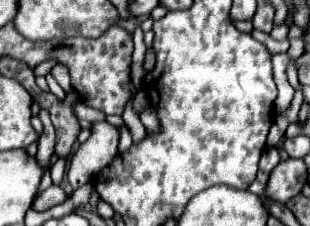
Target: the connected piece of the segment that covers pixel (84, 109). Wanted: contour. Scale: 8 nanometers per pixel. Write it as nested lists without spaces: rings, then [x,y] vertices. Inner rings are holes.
[[[82,101],[75,103],[75,105],[73,105],[73,110],[79,120],[87,120],[94,123],[106,119],[106,115],[103,112],[87,106]]]

